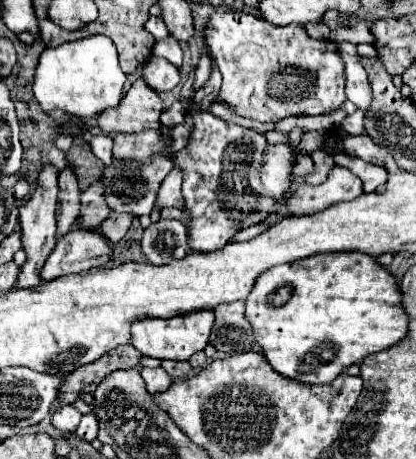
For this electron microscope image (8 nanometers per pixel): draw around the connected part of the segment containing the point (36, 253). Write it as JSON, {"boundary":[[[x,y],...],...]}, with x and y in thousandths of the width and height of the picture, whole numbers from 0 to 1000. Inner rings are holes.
{"boundary":[[[108,357],[94,375],[94,388],[84,397],[75,431],[46,453],[46,492],[55,505],[55,545],[65,553],[65,571],[46,588],[46,606],[41,606],[46,627],[79,627],[79,623],[94,623],[103,614],[99,610],[99,584],[137,532],[137,488],[132,488],[132,458],[142,444],[137,427],[142,427],[142,370],[127,357]]]}

